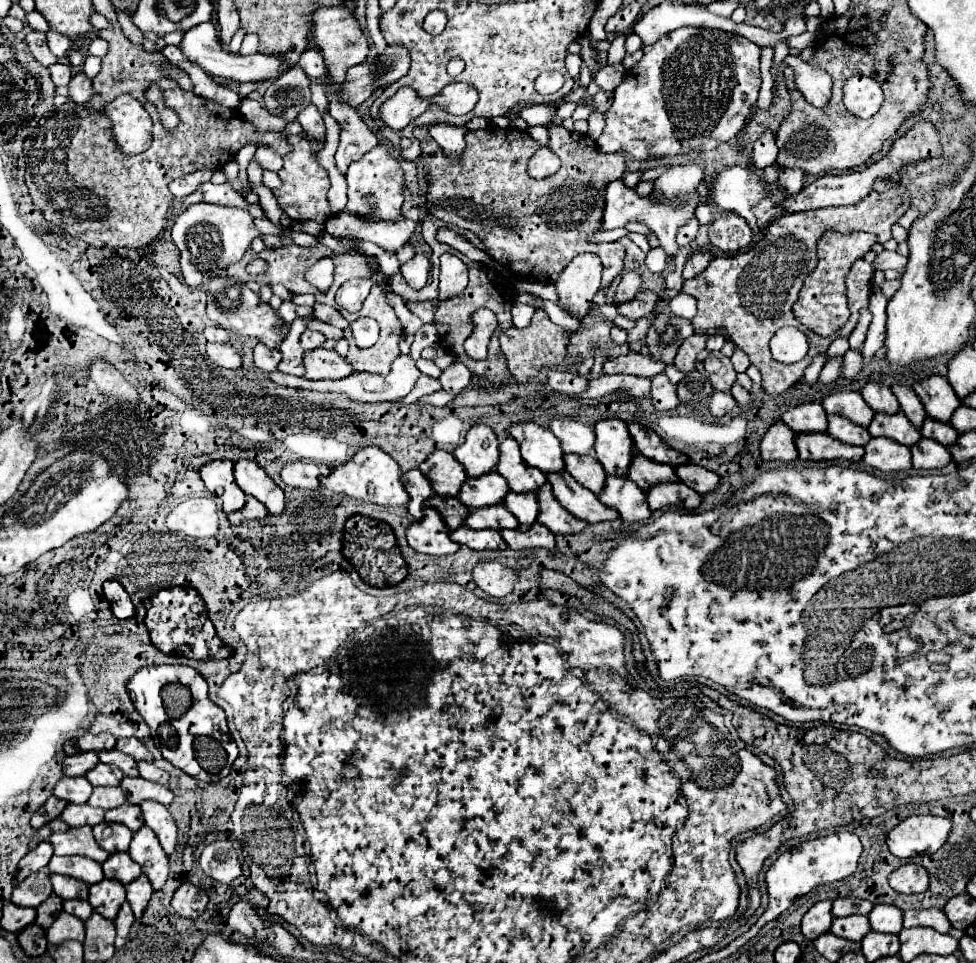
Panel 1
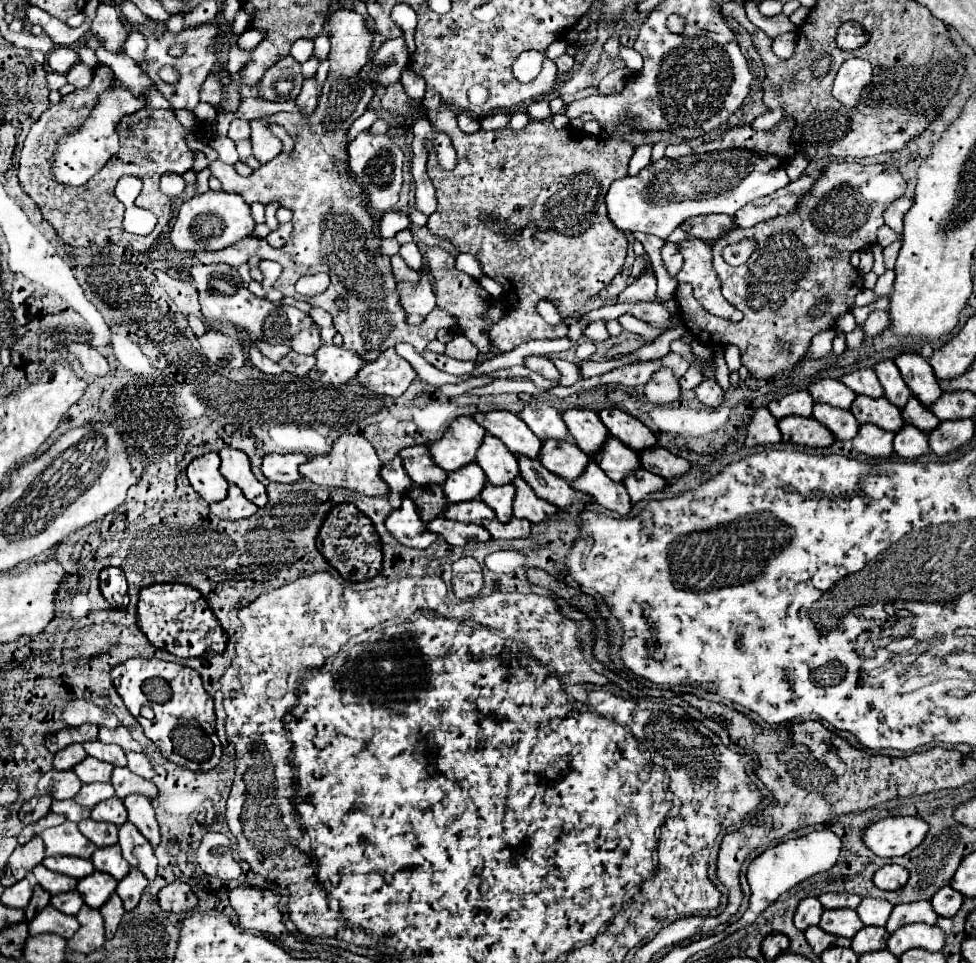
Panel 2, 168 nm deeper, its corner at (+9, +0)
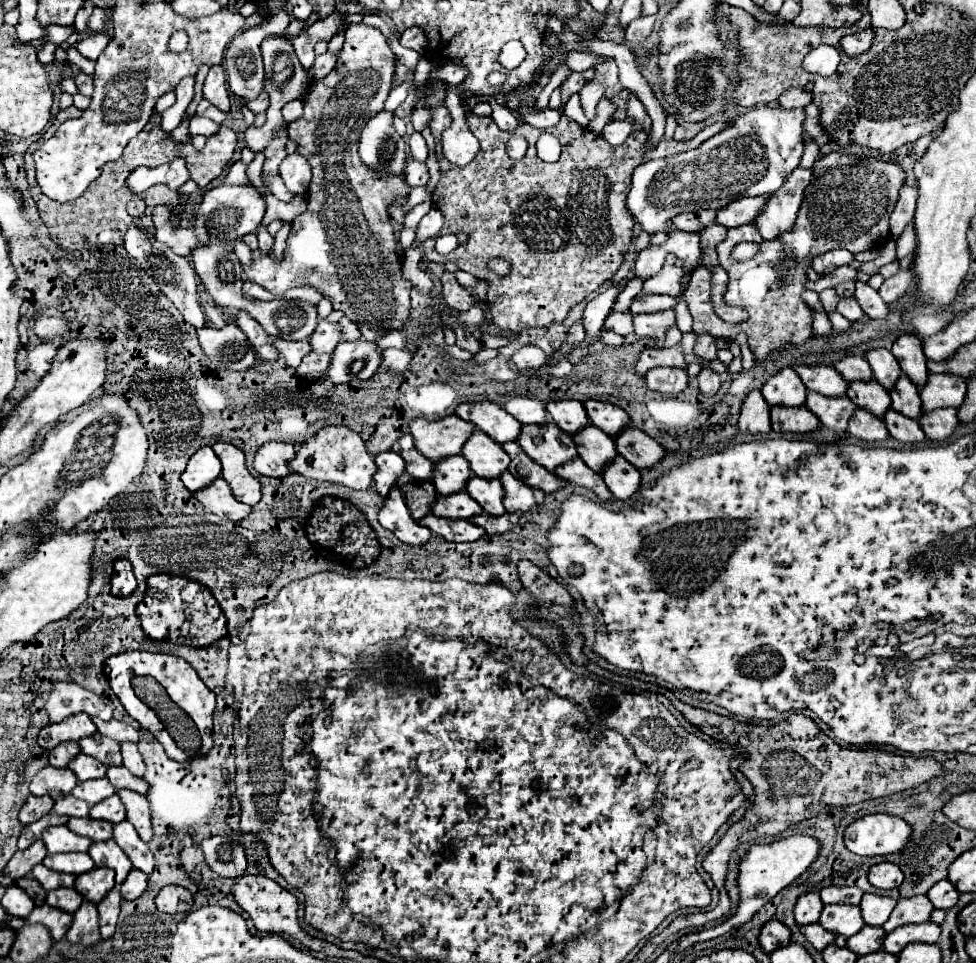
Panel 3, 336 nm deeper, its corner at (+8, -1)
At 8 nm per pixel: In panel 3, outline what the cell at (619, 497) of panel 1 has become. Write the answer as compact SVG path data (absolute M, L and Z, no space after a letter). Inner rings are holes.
M573 458L571 462L565 462L565 464L557 466L555 474L559 478L567 480L567 482L575 482L575 484L581 484L585 488L591 488L603 502L609 502L613 498L613 494L605 486L601 474L587 468L587 464L581 458Z

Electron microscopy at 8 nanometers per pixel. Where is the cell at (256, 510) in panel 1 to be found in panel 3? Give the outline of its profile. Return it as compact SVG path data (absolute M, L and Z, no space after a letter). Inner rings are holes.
M215 478L209 486L205 486L203 490L193 492L193 498L199 500L205 508L209 508L213 514L217 516L227 516L229 520L237 522L241 518L245 518L251 512L251 506L241 504L233 498L231 490L227 490L227 482L223 482L223 478Z

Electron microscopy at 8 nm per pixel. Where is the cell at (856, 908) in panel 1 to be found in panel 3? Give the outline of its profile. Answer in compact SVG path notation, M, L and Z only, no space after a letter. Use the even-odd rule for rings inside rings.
M827 886L821 890L821 900L825 904L859 904L863 890L849 886Z

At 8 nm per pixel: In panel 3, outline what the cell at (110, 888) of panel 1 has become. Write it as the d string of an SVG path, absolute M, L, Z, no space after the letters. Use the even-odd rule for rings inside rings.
M93 868L85 874L79 874L75 880L75 890L89 902L101 902L103 896L115 886L113 868Z

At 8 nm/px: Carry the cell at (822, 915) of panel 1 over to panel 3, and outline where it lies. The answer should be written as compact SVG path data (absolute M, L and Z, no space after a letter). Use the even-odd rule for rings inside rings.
M807 892L807 894L799 896L797 904L795 904L795 922L799 926L817 922L821 908L823 908L823 902L819 898L819 892Z

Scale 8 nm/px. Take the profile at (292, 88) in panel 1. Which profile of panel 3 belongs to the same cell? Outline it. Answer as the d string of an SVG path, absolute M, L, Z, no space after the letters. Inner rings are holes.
M267 36L261 42L261 54L263 54L263 62L265 62L265 92L269 92L271 96L271 106L267 110L267 130L271 128L279 128L279 124L283 122L281 116L281 108L303 96L303 90L309 86L309 76L303 70L303 66L297 60L297 54L293 52L293 44L291 40L287 40L285 36Z

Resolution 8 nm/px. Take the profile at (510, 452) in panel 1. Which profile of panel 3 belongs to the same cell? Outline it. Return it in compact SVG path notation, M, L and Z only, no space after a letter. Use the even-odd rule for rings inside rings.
M475 428L473 436L463 444L461 456L469 462L473 474L481 478L499 478L509 466L509 456L503 454L503 448L479 428Z

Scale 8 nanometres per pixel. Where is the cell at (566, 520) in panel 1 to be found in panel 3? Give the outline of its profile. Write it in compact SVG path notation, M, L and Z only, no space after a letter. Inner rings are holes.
M503 472L499 476L499 482L503 486L503 506L507 512L527 512L535 506L535 492L527 484L519 482L511 472Z

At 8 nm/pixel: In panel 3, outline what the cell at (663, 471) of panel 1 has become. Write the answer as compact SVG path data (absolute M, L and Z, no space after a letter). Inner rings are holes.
M587 424L579 432L575 432L573 442L577 446L577 454L595 472L601 472L603 466L607 466L607 462L617 456L615 440L611 440L611 436L603 434L603 430L593 424Z

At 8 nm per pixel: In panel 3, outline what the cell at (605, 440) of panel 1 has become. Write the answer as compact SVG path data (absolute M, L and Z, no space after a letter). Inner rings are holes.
M549 400L545 402L545 408L553 422L567 434L581 430L589 422L583 404L577 400Z

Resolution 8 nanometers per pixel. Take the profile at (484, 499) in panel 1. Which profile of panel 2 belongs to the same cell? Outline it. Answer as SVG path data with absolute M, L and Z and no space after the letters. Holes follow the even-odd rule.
M470 463L468 467L448 473L444 493L446 497L450 497L450 503L462 503L476 499L482 493L484 485L486 485L486 473L478 463Z

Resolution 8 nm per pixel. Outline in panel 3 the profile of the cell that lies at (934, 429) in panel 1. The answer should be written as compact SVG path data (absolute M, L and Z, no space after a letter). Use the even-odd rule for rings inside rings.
M901 374L901 378L895 382L895 386L893 386L893 390L891 390L889 394L891 394L891 400L893 400L891 406L893 406L897 412L905 414L907 418L917 420L919 414L923 414L917 386L915 386L905 374Z

